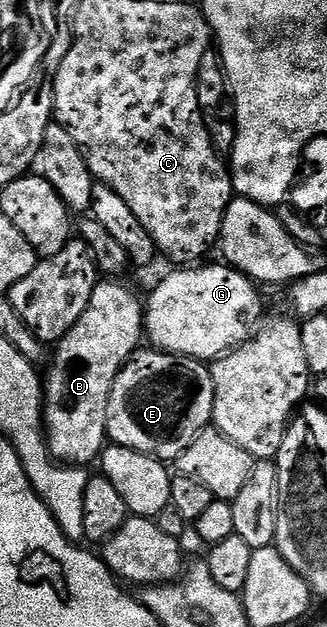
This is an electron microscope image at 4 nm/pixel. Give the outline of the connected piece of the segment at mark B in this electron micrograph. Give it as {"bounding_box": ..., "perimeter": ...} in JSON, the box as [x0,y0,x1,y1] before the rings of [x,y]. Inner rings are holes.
{"bounding_box":[43,279,144,467],"perimeter":[[[119,279],[100,280],[93,299],[89,299],[89,307],[85,307],[85,315],[54,346],[45,373],[43,419],[47,446],[56,461],[87,467],[90,461],[100,460],[109,441],[107,408],[111,388],[123,364],[140,348],[144,337],[144,302],[138,301]]]}

